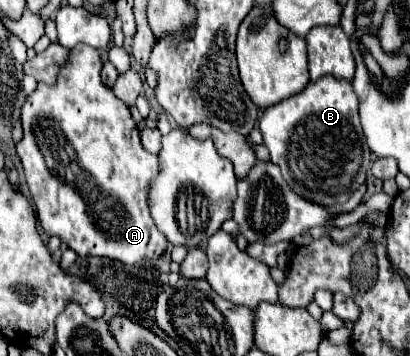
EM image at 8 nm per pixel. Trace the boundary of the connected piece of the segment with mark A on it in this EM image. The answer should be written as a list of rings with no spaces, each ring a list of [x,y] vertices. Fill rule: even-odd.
[[[76,45],[54,87],[38,83],[38,89],[26,99],[22,107],[24,137],[16,151],[24,165],[38,221],[48,237],[58,235],[78,253],[78,257],[98,255],[136,265],[144,259],[158,259],[168,249],[168,241],[154,225],[146,203],[146,185],[158,173],[158,157],[140,145],[138,127],[128,105],[102,81],[100,69],[102,61],[98,51],[86,45]]]

